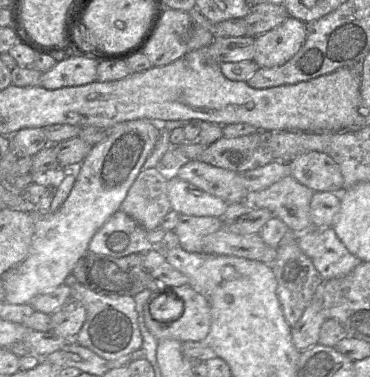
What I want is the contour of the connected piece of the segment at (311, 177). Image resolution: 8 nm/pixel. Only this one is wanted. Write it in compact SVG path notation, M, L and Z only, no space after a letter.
M311 151L288 163L290 175L314 192L344 191L344 178L339 165L327 154Z

